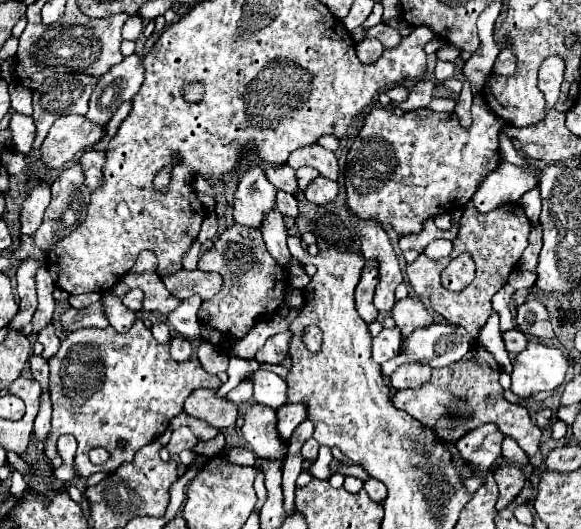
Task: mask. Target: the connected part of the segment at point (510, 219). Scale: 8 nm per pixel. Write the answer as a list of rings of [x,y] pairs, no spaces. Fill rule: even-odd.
[[[469,203],[469,205],[465,205],[461,237],[457,237],[451,255],[445,259],[439,259],[439,261],[431,261],[421,253],[417,261],[407,265],[409,283],[419,299],[427,299],[431,303],[435,313],[443,315],[453,325],[465,327],[469,331],[469,335],[473,335],[477,339],[481,327],[487,323],[487,317],[491,313],[493,295],[509,281],[509,275],[517,267],[517,263],[527,247],[529,231],[531,231],[531,223],[519,203],[501,205],[489,213],[477,213],[475,205]],[[461,253],[469,253],[473,257],[473,261],[477,265],[475,279],[463,291],[449,291],[441,285],[441,271]]]

